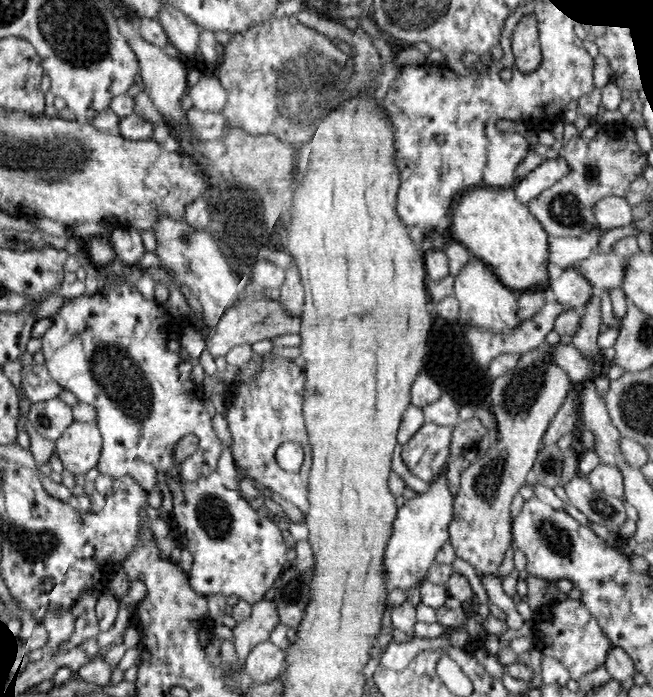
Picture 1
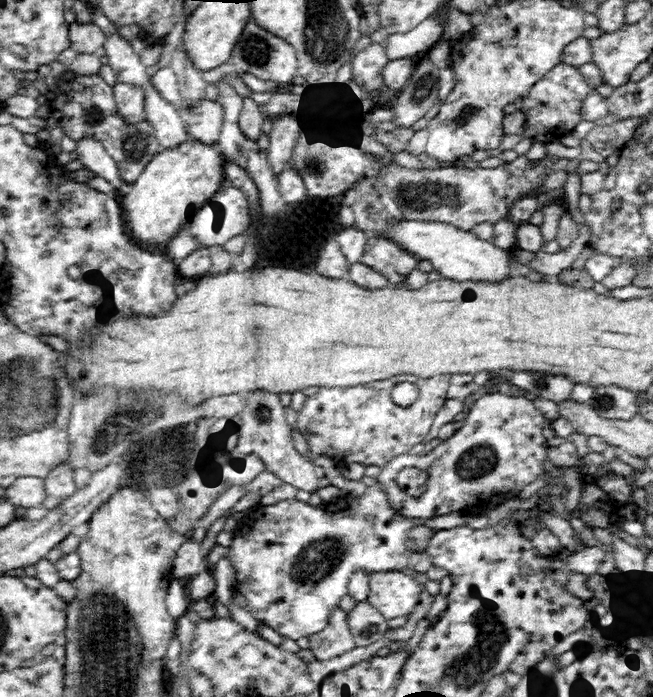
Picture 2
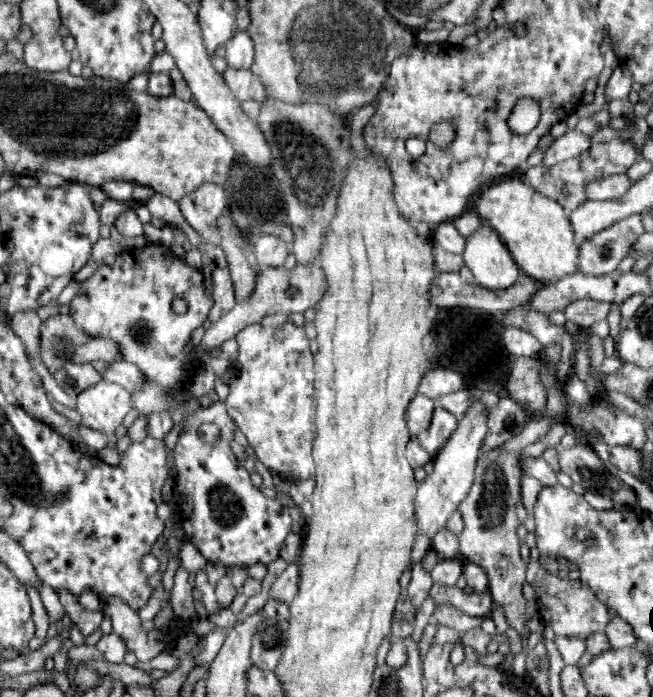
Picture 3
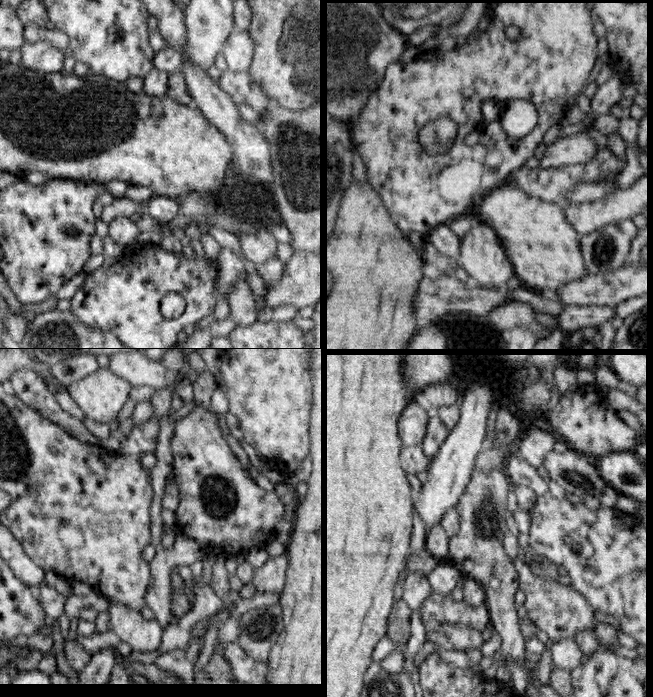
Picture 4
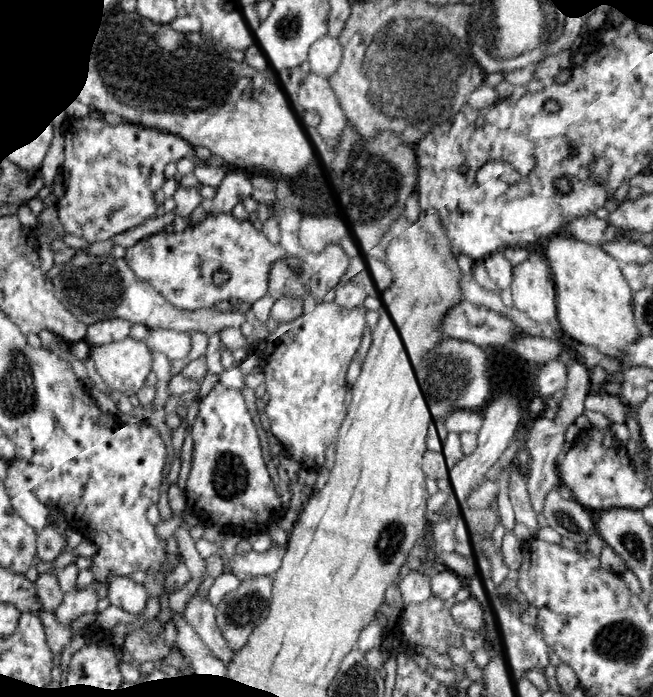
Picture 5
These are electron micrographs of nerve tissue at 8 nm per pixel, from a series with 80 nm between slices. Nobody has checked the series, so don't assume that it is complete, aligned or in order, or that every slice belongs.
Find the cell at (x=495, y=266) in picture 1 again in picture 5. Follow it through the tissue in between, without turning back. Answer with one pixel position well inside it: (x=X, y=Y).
(x=594, y=305)

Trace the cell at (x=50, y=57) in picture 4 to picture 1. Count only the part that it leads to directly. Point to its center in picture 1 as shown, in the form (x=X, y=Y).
(x=12, y=79)

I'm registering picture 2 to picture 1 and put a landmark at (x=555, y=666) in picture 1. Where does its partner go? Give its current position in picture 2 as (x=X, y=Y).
(x=588, y=111)

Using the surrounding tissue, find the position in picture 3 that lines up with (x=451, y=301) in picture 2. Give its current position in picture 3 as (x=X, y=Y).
(x=387, y=490)

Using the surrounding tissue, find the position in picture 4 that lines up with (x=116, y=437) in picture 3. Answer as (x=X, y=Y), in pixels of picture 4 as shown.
(x=110, y=424)

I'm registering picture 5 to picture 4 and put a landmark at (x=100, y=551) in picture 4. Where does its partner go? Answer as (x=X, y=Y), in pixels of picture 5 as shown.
(x=103, y=499)

